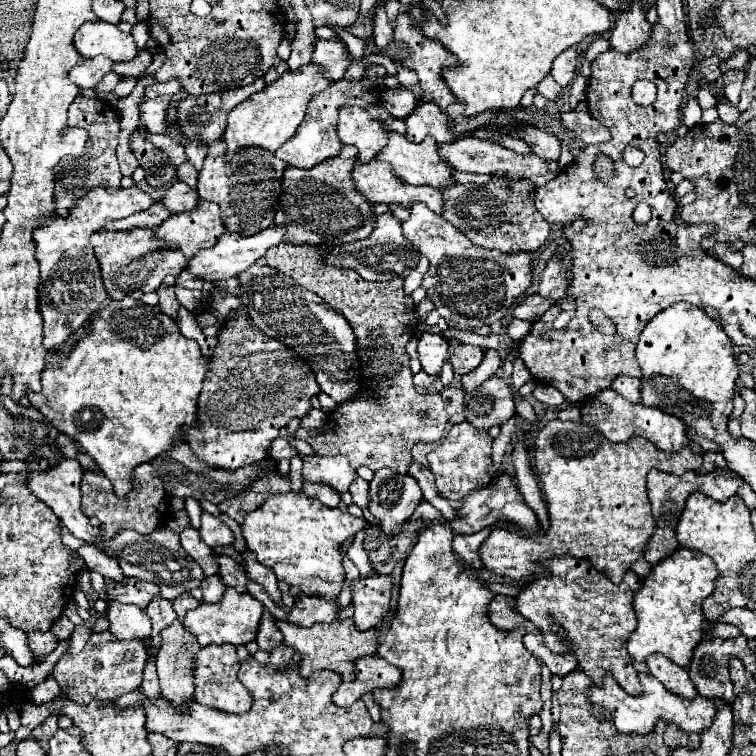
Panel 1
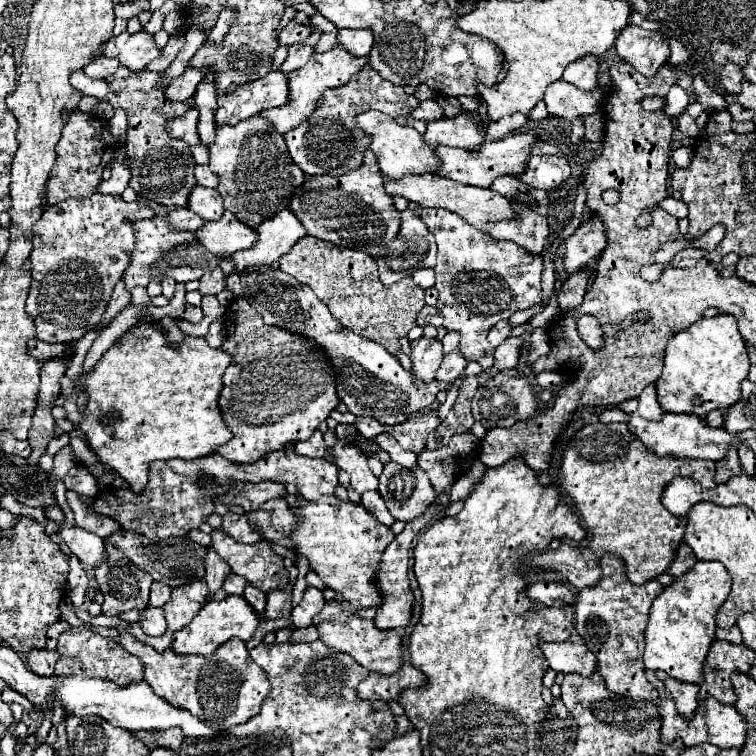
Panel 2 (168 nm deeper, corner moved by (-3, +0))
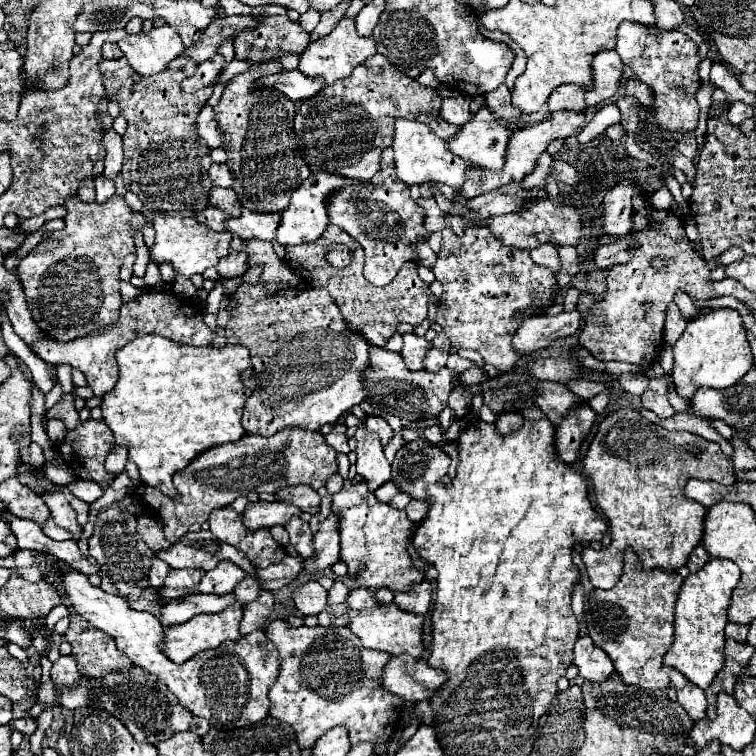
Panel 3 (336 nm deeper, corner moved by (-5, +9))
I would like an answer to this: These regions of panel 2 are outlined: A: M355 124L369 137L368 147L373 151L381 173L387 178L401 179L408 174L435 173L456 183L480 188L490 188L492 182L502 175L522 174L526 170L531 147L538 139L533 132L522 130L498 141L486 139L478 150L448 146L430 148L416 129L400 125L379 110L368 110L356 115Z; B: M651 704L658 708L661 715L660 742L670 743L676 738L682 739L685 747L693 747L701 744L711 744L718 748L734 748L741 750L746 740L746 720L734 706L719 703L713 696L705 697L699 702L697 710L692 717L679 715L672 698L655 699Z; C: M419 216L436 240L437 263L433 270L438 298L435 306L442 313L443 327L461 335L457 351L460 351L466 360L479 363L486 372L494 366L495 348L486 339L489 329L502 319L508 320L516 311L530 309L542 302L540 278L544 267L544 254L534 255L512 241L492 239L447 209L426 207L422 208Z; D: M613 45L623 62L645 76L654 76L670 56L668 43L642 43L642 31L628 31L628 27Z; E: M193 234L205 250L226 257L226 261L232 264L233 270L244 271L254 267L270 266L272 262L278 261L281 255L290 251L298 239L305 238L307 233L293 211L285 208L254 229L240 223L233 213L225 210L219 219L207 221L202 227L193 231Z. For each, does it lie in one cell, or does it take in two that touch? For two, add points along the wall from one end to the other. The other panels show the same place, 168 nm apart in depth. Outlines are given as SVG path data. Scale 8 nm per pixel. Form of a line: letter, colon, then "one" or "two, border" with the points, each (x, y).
A: two, border (433, 148), (433, 152), (440, 161), (435, 172)
B: one
C: one
D: one
E: two, border (254, 229), (255, 240), (253, 244), (226, 257)

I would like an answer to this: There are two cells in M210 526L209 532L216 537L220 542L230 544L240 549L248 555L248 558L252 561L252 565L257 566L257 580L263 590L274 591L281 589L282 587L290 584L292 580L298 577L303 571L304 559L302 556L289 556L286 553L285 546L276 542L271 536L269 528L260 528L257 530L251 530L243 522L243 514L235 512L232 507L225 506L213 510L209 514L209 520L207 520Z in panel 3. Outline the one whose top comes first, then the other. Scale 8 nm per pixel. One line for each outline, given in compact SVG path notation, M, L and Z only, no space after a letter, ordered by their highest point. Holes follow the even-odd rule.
M225 506L213 510L207 520L209 532L220 542L230 544L248 555L252 565L263 569L271 564L283 561L286 557L285 546L276 542L269 528L251 530L243 522L243 514Z
M289 556L283 561L270 566L256 569L257 580L263 590L274 591L290 584L303 571L304 559L302 556Z

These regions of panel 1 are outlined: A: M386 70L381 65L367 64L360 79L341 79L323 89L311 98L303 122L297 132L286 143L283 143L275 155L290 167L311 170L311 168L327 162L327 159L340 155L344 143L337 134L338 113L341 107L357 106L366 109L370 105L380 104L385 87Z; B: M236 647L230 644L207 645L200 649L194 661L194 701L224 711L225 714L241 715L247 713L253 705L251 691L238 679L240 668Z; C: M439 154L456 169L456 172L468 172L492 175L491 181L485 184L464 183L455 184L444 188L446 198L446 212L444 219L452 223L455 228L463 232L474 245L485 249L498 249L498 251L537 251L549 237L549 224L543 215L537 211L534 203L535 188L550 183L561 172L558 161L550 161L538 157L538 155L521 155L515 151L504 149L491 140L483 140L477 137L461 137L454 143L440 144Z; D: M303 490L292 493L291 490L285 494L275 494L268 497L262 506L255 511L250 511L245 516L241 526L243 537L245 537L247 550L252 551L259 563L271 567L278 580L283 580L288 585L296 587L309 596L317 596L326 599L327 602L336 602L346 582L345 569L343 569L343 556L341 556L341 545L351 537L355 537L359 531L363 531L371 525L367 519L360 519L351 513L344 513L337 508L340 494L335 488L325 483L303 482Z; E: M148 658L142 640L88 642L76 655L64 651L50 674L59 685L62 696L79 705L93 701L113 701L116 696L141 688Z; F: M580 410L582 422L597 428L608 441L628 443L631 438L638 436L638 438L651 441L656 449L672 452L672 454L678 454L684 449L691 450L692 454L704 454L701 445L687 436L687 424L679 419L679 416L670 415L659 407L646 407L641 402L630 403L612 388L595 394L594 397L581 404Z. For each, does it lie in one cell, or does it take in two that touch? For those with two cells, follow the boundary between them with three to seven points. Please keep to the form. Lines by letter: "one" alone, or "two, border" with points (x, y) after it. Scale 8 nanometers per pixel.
A: one
B: one
C: two, border (492, 176), (496, 174), (508, 178), (526, 178), (535, 187)
D: two, border (302, 490), (305, 494), (311, 498), (316, 498), (326, 506), (336, 508)
E: one
F: one

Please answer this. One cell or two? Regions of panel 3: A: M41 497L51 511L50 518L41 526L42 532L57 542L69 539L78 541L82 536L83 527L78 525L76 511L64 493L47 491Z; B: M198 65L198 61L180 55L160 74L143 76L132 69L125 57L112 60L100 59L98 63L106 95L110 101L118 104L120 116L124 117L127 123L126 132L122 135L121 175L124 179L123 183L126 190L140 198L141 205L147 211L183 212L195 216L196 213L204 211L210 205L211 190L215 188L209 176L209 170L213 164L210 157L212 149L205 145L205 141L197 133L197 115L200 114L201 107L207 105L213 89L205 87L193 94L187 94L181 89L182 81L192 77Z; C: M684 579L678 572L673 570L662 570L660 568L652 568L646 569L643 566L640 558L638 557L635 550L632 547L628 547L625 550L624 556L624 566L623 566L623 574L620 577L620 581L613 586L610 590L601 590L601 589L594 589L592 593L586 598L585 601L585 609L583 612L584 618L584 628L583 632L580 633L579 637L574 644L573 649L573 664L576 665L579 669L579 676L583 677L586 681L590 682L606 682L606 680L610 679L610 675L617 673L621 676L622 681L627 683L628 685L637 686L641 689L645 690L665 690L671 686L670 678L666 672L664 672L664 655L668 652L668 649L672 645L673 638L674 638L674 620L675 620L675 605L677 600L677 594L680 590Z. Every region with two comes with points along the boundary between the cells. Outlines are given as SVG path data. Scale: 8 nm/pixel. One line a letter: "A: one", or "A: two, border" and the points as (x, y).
A: two, border (51, 515), (53, 521), (60, 527), (67, 529), (74, 538)
B: one
C: two, border (583, 633), (609, 657), (615, 672)

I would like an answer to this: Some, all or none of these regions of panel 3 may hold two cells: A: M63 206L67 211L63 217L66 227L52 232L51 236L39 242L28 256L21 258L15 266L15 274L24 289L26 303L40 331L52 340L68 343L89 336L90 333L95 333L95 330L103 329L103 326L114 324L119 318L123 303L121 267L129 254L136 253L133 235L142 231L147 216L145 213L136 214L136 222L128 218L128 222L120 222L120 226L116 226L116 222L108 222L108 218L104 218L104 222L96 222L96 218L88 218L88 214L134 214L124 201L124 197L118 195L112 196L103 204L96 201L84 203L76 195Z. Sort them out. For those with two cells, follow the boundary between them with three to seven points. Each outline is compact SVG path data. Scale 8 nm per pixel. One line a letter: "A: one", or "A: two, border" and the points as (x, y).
A: one

